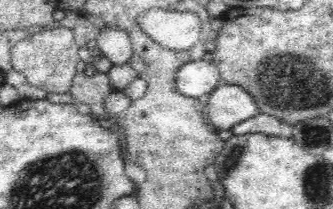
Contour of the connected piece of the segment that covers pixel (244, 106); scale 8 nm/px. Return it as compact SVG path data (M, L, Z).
M224 84L210 94L206 112L212 128L216 128L218 132L230 132L234 126L258 116L260 108L256 104L256 98L248 90L236 84Z

